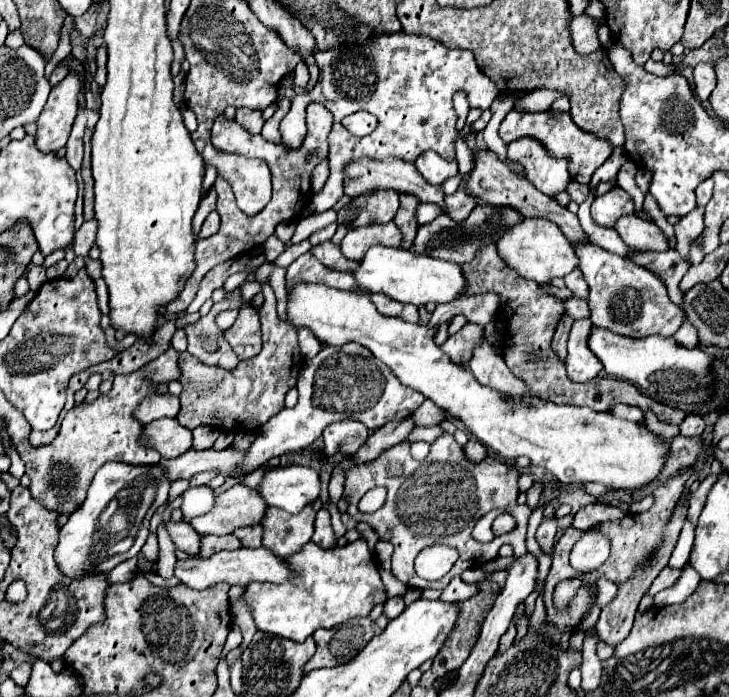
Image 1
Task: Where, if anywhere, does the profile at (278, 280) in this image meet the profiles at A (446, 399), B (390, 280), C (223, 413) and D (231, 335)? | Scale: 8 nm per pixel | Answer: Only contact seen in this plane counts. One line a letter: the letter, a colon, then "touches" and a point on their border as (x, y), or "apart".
A: touches (286, 306)
B: apart
C: touches (275, 296)
D: apart

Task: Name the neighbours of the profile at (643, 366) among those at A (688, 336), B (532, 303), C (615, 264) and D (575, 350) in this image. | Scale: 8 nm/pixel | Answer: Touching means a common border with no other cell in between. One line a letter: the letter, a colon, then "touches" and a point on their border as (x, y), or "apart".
A: touches (683, 345)
B: touches (641, 390)
C: touches (631, 337)
D: touches (591, 351)

